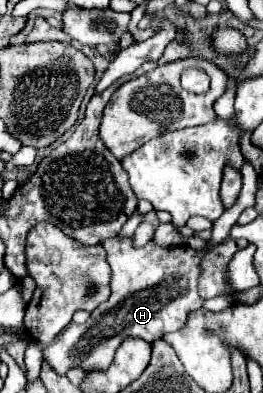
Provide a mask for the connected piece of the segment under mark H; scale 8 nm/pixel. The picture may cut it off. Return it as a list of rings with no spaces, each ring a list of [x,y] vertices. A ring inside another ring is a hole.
[[[131,238],[105,240],[107,262],[111,266],[111,296],[99,304],[85,324],[69,324],[57,340],[43,346],[43,360],[59,374],[65,376],[71,368],[85,372],[105,372],[113,360],[117,346],[133,336],[145,342],[161,338],[165,332],[181,330],[191,310],[203,306],[197,294],[197,274],[201,254],[193,248],[161,248],[155,242],[135,248]]]

